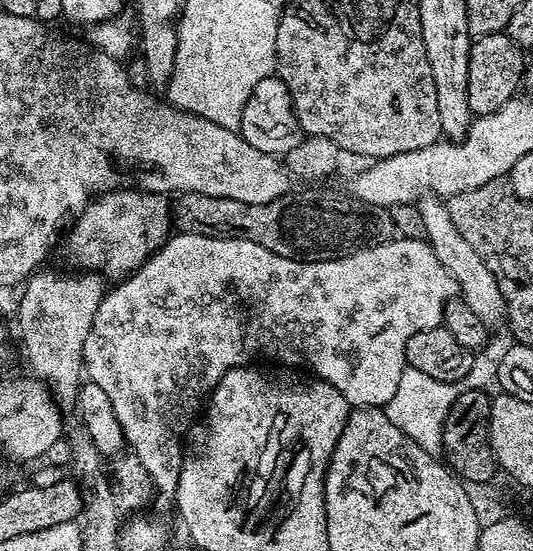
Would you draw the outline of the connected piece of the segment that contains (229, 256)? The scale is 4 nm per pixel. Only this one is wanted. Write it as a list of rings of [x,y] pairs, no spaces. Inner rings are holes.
[[[176,232],[141,266],[127,277],[119,279],[113,285],[116,287],[113,290],[111,287],[105,293],[104,298],[98,304],[98,312],[94,312],[94,324],[90,328],[90,336],[86,336],[84,368],[90,381],[98,384],[99,388],[102,388],[109,397],[110,404],[113,405],[114,416],[124,430],[125,443],[130,447],[136,460],[146,468],[149,480],[159,493],[161,490],[168,496],[175,495],[180,465],[184,459],[182,439],[197,421],[206,399],[218,384],[218,380],[222,380],[222,376],[226,376],[226,372],[230,372],[235,366],[256,364],[261,361],[259,358],[273,358],[276,361],[273,363],[283,364],[288,368],[300,368],[300,365],[305,362],[312,369],[309,371],[315,377],[334,384],[334,388],[338,388],[338,392],[342,392],[342,396],[346,396],[349,407],[383,408],[388,405],[388,401],[393,398],[394,391],[398,388],[398,380],[406,365],[404,360],[406,340],[410,340],[410,336],[414,336],[426,328],[441,325],[446,304],[453,301],[458,294],[454,276],[450,276],[450,272],[446,272],[446,268],[442,268],[442,260],[438,260],[438,256],[434,256],[434,252],[428,247],[427,241],[423,237],[400,237],[396,236],[391,242],[383,242],[377,246],[347,254],[345,258],[322,260],[321,262],[295,262],[286,256],[278,256],[274,252],[270,252],[270,248],[262,248],[262,244],[254,244],[254,240],[211,238],[201,234]]]

